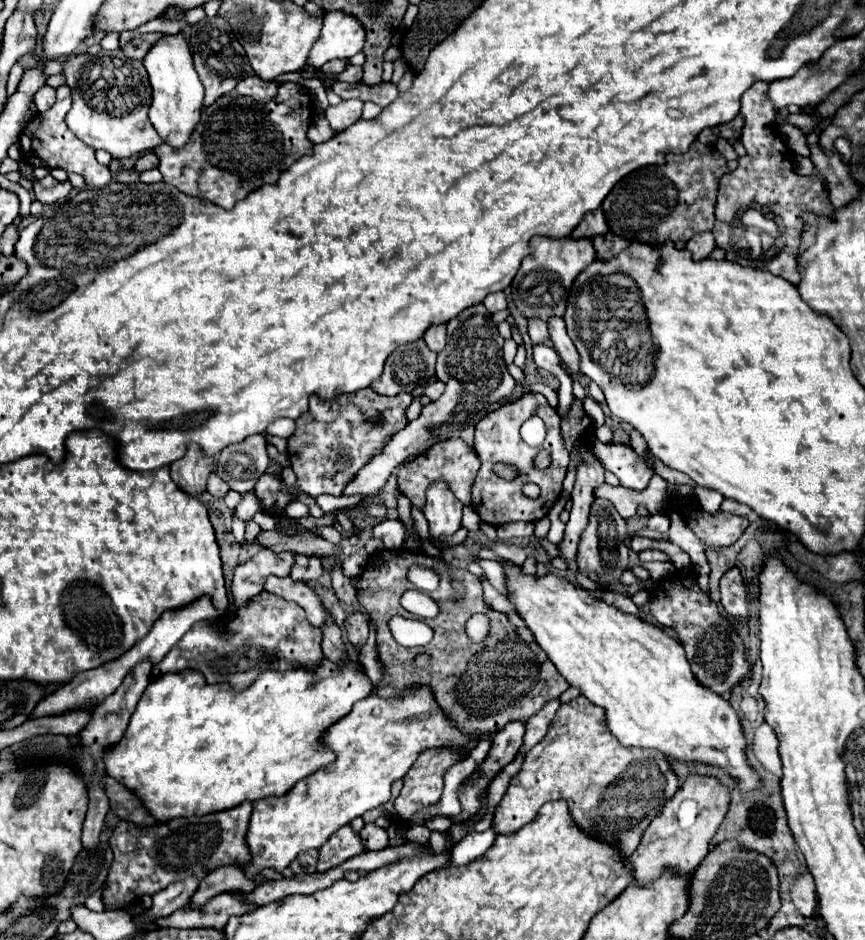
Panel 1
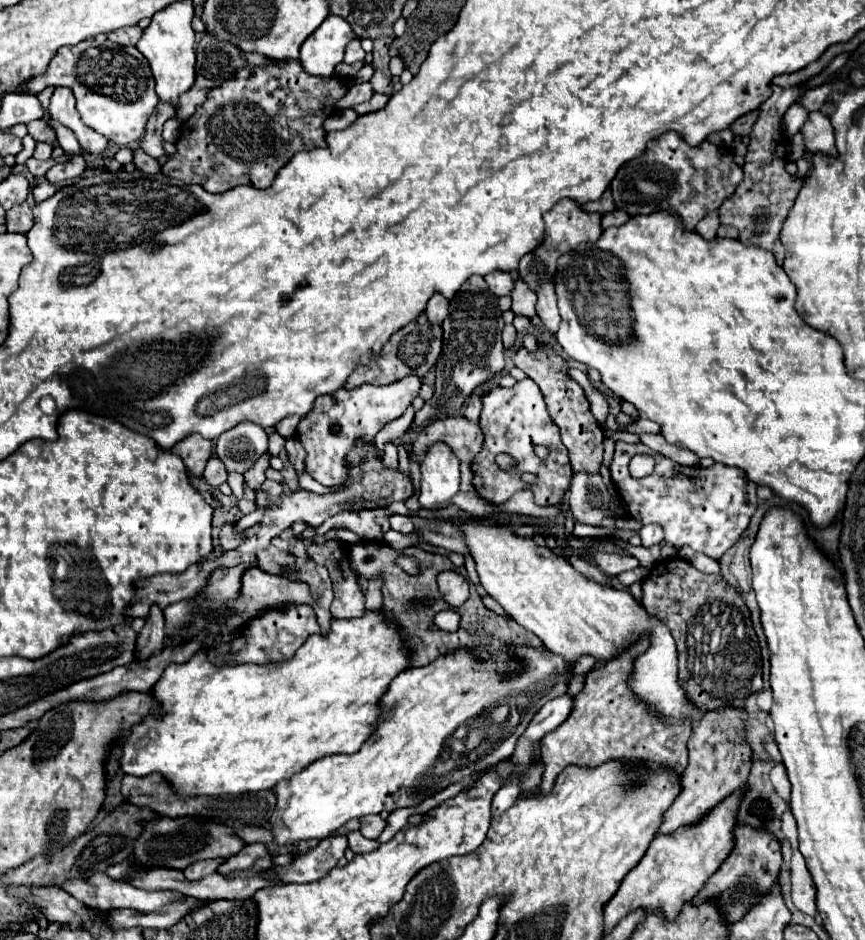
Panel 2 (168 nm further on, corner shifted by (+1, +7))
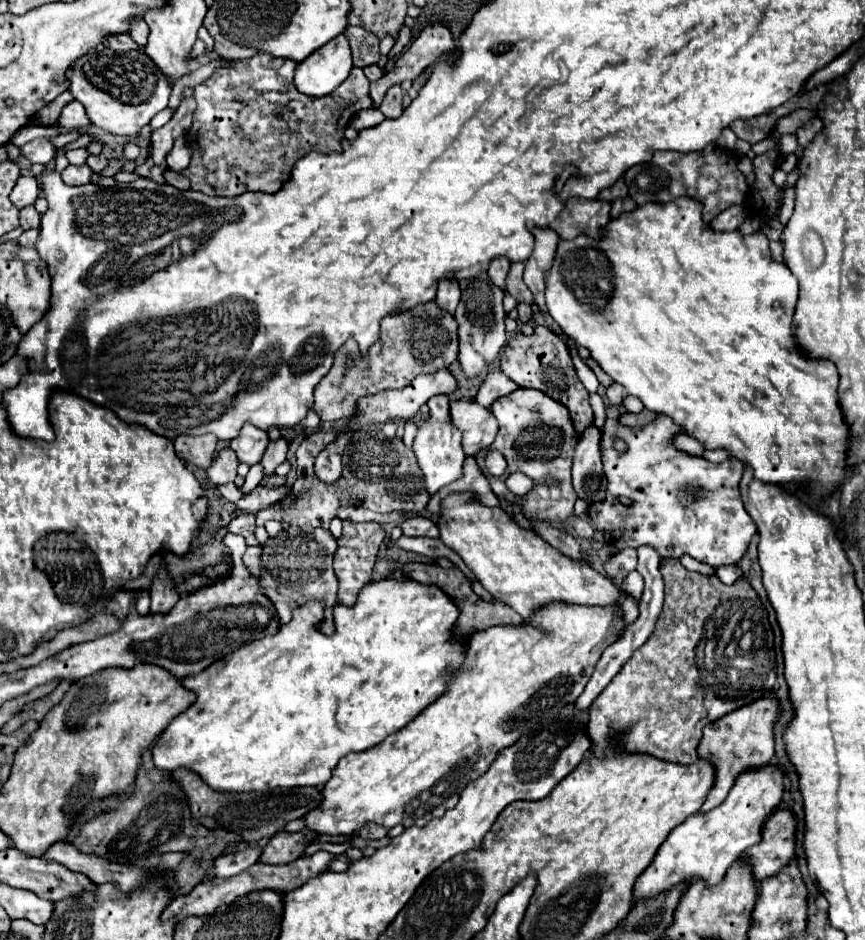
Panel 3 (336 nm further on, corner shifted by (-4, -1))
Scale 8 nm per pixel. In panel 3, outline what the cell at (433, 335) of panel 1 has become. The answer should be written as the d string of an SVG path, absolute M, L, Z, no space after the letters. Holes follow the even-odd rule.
M441 279L439 281L439 289L437 289L437 305L441 309L445 309L447 313L455 313L455 307L461 299L461 291L459 291L459 283L453 279Z

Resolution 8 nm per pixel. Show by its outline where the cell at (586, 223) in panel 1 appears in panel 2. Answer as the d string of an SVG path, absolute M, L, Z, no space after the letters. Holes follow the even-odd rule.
M606 191L598 201L586 203L582 209L588 211L588 213L600 213L600 215L614 211L614 201L612 201L612 197L610 197L610 191Z

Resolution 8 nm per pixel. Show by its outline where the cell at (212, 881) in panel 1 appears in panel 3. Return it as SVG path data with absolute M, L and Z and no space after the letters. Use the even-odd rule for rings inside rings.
M303 829L299 833L287 833L287 831L281 831L277 835L273 835L267 843L267 847L263 849L263 855L259 861L263 863L273 863L273 865L279 865L279 863L291 863L295 861L297 857L303 857L305 853L305 847L315 841L319 835L317 833L311 833L309 829Z

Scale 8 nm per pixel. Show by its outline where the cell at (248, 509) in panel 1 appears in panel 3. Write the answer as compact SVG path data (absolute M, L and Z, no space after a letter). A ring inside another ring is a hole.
M283 435L279 439L275 439L275 441L269 443L269 447L267 447L267 451L265 451L263 459L261 459L261 465L263 465L263 469L265 469L267 475L273 473L277 469L277 465L281 465L285 461L287 451L289 451L289 441Z

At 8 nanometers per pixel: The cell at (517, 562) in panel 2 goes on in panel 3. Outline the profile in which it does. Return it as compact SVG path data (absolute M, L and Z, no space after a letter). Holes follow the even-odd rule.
M451 493L449 497L443 499L441 503L441 513L439 513L439 539L453 549L463 563L473 571L477 581L499 601L505 601L517 613L529 621L531 615L543 607L543 603L553 603L553 601L565 601L565 603L577 603L577 605L609 605L619 597L615 585L611 583L609 577L597 573L591 565L573 561L565 557L559 549L551 547L547 541L543 541L533 529L523 529L511 515L507 515L501 507L485 507L475 499L473 493Z

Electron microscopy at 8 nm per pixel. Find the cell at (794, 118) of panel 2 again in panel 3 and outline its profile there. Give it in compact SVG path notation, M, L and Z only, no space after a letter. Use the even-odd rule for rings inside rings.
M783 135L781 139L779 139L779 151L783 153L783 155L787 155L787 153L795 153L797 151L797 137L795 135Z

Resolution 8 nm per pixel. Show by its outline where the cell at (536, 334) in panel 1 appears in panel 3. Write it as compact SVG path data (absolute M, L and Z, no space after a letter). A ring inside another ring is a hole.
M511 263L509 275L507 275L507 293L513 295L517 301L533 303L533 295L529 287L523 283L523 263Z

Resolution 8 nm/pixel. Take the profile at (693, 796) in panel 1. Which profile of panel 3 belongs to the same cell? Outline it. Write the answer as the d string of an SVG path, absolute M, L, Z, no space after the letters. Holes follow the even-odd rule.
M775 691L765 693L761 699L739 707L727 715L723 715L717 721L711 721L711 725L707 725L707 729L703 729L703 739L699 743L699 757L705 761L711 761L715 765L715 785L707 797L707 801L703 803L701 811L711 811L713 807L717 807L719 803L725 801L727 793L731 791L737 775L743 769L755 769L761 765L767 765L771 761L771 757L775 755L775 735L773 735L773 727L779 719L781 711L779 711L779 699Z

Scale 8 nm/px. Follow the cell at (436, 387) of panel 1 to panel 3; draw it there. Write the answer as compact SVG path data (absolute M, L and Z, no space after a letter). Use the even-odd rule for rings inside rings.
M435 395L427 401L427 405L429 405L431 413L429 413L429 419L425 419L425 423L417 431L417 437L413 441L413 453L417 457L417 463L423 471L423 475L425 475L427 491L429 491L429 495L433 495L441 487L457 481L463 475L465 453L461 447L461 433L453 425L451 415L449 415L449 397L447 395Z

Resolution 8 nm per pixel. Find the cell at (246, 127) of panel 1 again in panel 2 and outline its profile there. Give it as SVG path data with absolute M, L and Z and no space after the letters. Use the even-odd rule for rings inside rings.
M288 61L282 67L246 67L236 73L226 85L212 89L210 97L196 113L182 123L180 137L176 141L176 153L168 155L162 173L184 183L196 183L208 193L226 193L238 185L250 185L266 189L272 185L278 169L282 169L298 151L308 151L310 147L322 147L324 129L322 123L334 113L330 103L336 103L346 93L346 85L338 77L314 77L304 73L300 61Z

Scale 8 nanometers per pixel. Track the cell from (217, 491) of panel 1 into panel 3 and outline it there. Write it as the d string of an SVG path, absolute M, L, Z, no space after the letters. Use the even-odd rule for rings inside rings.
M221 449L217 455L215 455L215 461L209 465L207 469L207 475L209 475L209 481L213 485L223 485L223 483L229 483L229 481L235 481L237 477L237 465L239 465L239 459L235 453L231 453L231 449Z

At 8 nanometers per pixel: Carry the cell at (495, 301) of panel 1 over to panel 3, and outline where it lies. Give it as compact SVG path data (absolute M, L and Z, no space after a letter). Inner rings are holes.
M495 257L491 263L489 263L489 277L495 281L495 285L499 285L501 289L505 289L505 277L507 277L507 271L509 271L509 261L507 257Z

